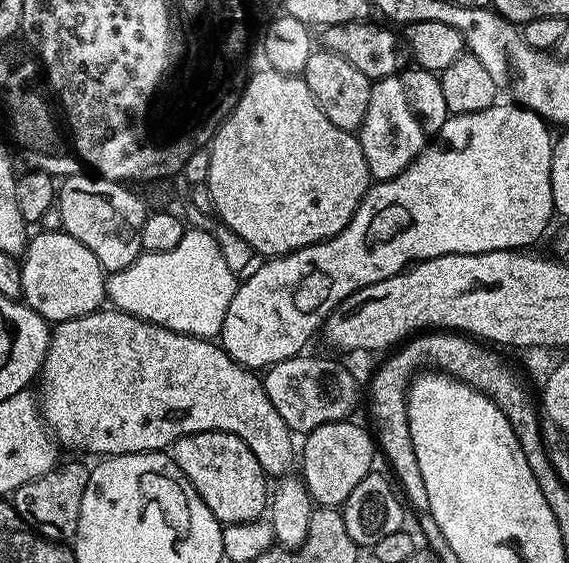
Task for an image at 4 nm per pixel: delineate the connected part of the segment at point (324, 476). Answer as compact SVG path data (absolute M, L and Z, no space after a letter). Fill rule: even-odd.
M347 418L328 422L321 424L316 430L305 433L306 445L303 448L301 445L300 448L300 476L315 505L338 508L345 504L348 494L352 494L352 490L356 490L356 486L360 486L362 479L369 476L375 467L375 437L352 421L353 419Z

